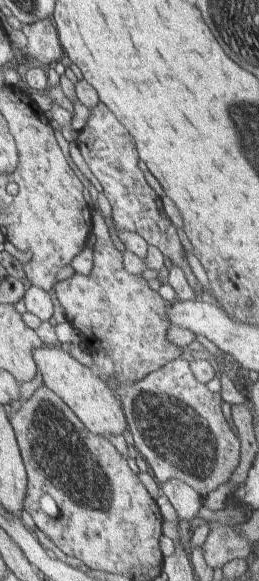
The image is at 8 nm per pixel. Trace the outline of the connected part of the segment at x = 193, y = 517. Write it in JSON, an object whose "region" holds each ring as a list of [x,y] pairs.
{"region":[[[168,480],[162,485],[163,494],[170,500],[179,519],[197,523],[202,505],[201,497],[193,488],[182,480]]]}

